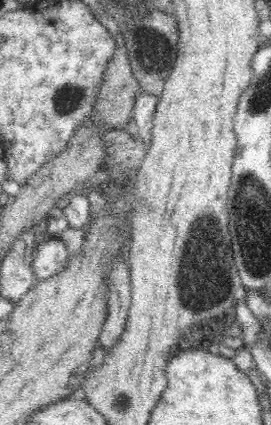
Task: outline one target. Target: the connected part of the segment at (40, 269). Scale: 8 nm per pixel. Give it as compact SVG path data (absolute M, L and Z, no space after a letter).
M51 238L37 246L32 261L35 283L56 276L69 261L69 250L59 238Z

